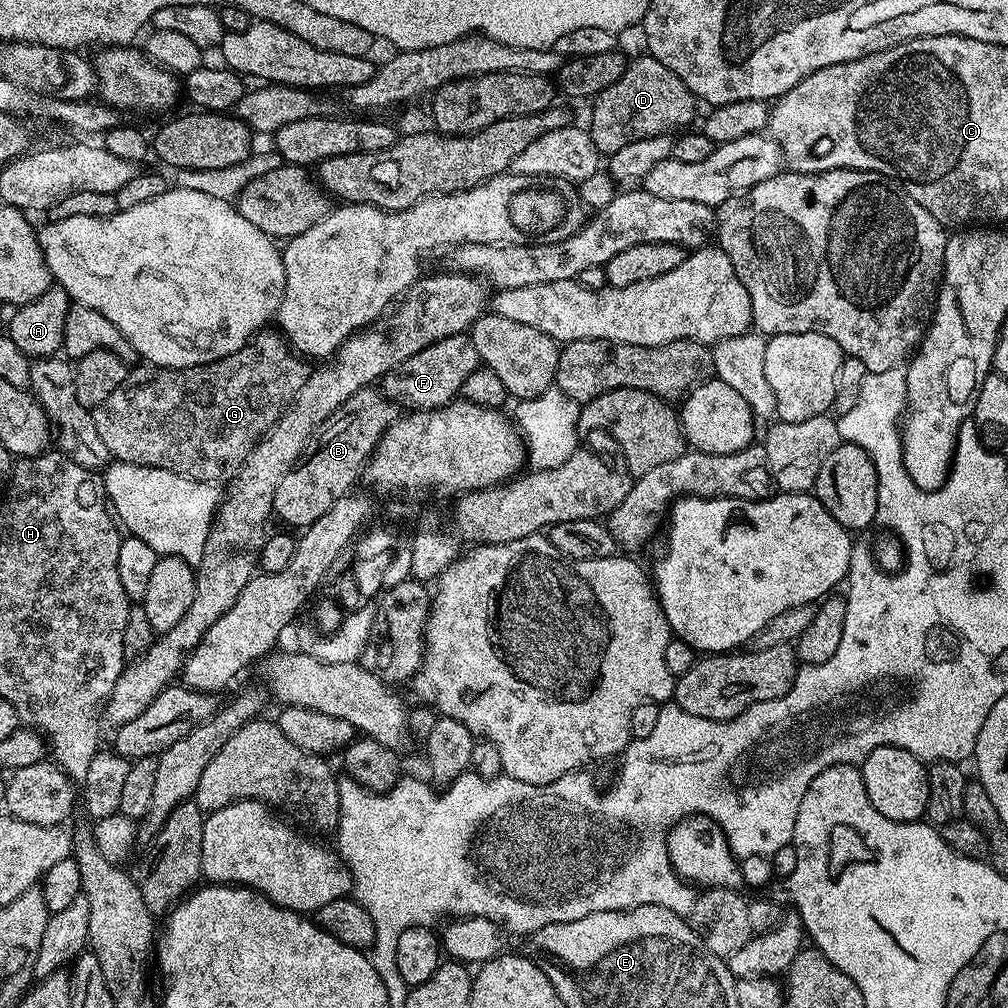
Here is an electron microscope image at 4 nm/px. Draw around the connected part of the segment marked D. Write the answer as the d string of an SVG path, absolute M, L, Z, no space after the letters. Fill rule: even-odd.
M641 54L637 60L628 60L626 70L614 86L606 86L600 96L595 97L592 108L590 131L594 146L601 154L611 154L646 138L676 134L687 129L696 116L698 101L692 91L674 74L666 70L662 62L653 56Z

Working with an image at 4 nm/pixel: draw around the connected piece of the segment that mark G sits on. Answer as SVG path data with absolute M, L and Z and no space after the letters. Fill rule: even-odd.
M264 330L253 336L246 346L242 346L234 354L209 364L199 364L189 368L133 367L128 373L126 382L122 382L122 386L118 386L118 390L114 390L114 394L110 394L110 398L106 398L106 402L95 405L92 412L94 426L98 426L98 435L102 437L102 442L106 442L109 453L122 463L137 464L142 467L160 467L162 470L174 471L178 475L188 476L194 480L207 482L219 482L218 480L227 482L231 480L236 475L237 470L246 462L246 458L252 453L256 443L275 426L280 415L288 409L288 405L298 394L298 390L302 390L302 386L308 381L309 365L304 365L307 363L293 351L283 335L277 334L275 331L272 331L273 333L268 331Z

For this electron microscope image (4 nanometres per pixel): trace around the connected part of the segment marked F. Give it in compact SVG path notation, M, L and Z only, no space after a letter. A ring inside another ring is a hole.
M467 335L442 338L442 342L434 342L434 346L418 350L414 358L406 358L402 366L387 372L382 378L382 391L389 400L400 406L405 404L405 409L408 410L441 408L460 396L462 384L479 367L481 367L480 355L476 353L476 347Z

